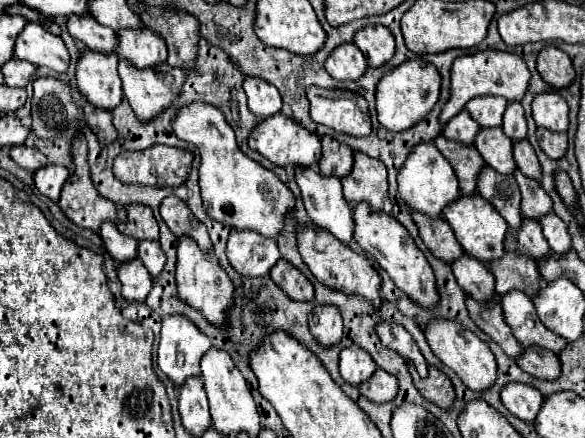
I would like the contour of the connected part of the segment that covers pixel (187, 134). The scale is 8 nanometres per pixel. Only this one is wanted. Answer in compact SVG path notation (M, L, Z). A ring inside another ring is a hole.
M192 103L178 111L174 133L182 141L196 145L200 153L200 191L210 219L224 223L230 229L252 229L264 237L278 239L286 221L292 217L296 199L272 171L240 151L224 115L208 103Z

